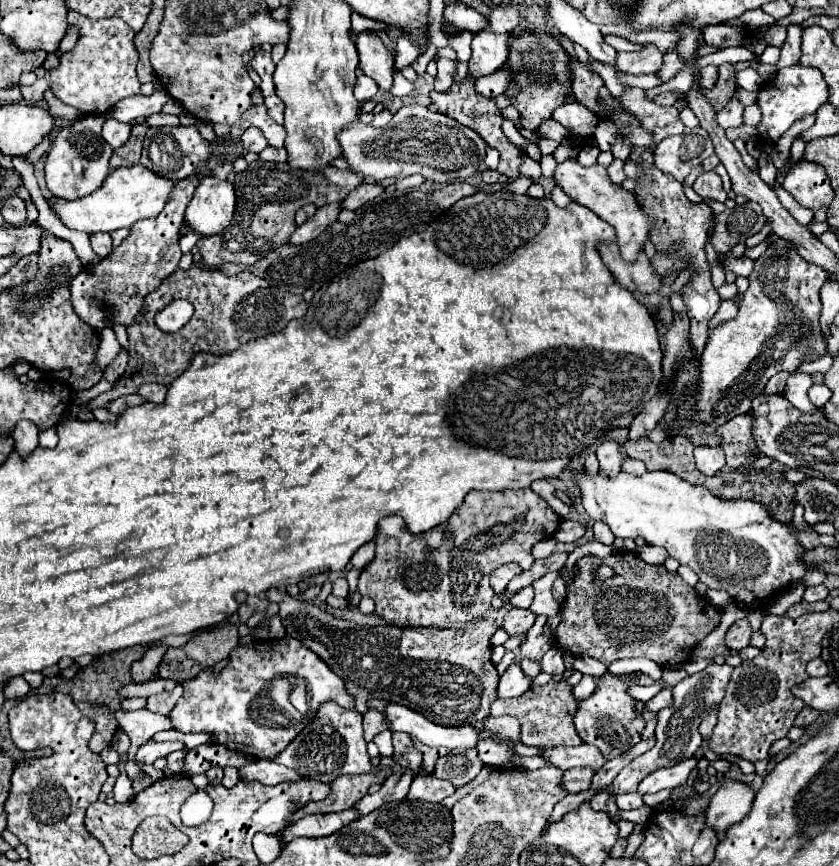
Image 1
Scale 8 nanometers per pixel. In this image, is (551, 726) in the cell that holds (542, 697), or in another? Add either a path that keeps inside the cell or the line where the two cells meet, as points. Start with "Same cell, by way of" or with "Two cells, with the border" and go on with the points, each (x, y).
Same cell, by way of (545, 712)

